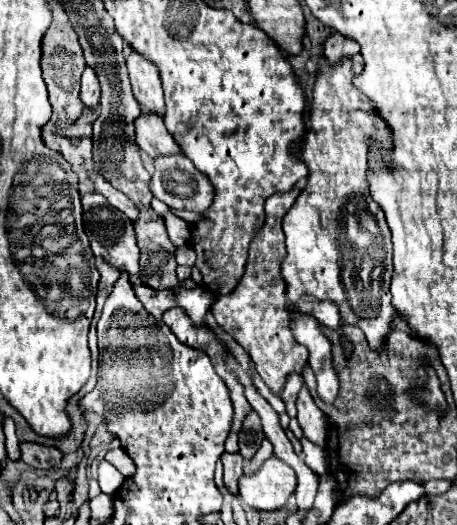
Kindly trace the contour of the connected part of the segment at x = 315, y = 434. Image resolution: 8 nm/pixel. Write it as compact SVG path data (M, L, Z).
M306 384L300 390L300 396L296 400L296 408L298 408L296 418L298 418L300 428L304 430L304 436L318 446L326 446L330 424L328 424L328 418L322 414L322 410L316 406Z

